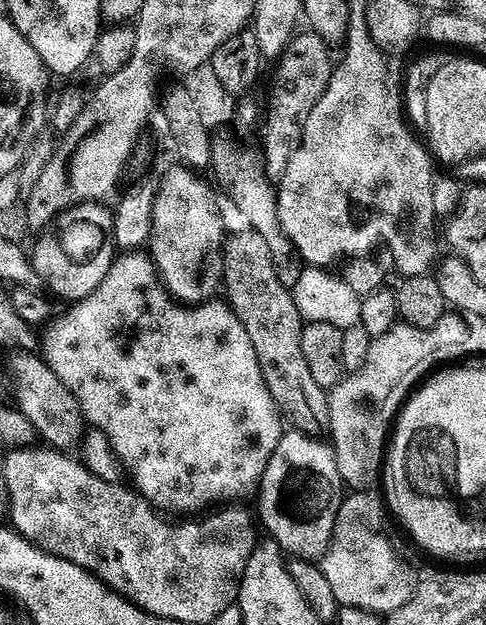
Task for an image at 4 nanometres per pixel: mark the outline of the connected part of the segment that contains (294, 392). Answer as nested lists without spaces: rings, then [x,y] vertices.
[[[250,230],[235,232],[232,236],[230,233],[222,242],[221,255],[221,284],[227,287],[226,303],[235,311],[241,326],[245,326],[253,350],[257,350],[257,362],[275,407],[294,431],[316,438],[326,437],[331,431],[328,393],[317,386],[313,374],[309,374],[309,366],[305,366],[305,354],[301,354],[301,330],[305,321],[293,302],[290,287],[281,282],[280,269],[269,254],[269,246],[265,246],[265,238]]]

